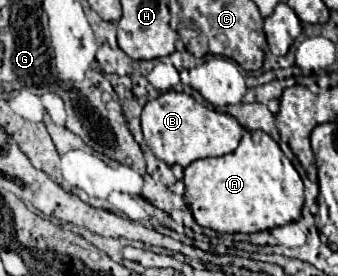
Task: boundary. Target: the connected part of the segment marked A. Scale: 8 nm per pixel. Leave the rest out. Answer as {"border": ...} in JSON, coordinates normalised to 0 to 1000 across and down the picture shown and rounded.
{"border":[[[728,471],[710,529],[645,572],[592,572],[544,609],[544,717],[592,819],[645,841],[769,841],[876,804],[899,746],[899,667],[864,587],[787,478]]]}

